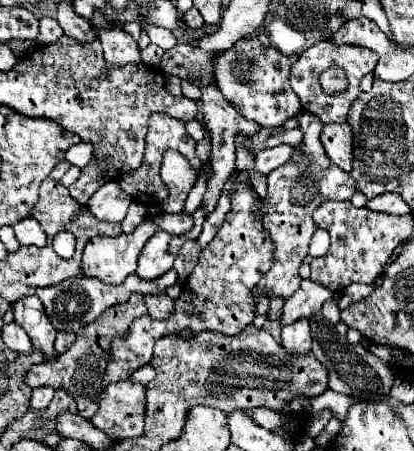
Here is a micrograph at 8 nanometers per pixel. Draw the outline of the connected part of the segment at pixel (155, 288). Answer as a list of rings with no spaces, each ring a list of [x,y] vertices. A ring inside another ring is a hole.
[[[131,274],[129,278],[125,278],[125,282],[117,284],[117,286],[109,286],[109,284],[101,284],[97,278],[87,278],[87,276],[75,276],[69,278],[57,286],[45,286],[41,290],[37,290],[35,294],[39,296],[39,300],[45,306],[45,312],[53,324],[55,330],[63,330],[63,332],[77,332],[85,326],[89,326],[91,322],[95,322],[107,308],[127,302],[131,298],[131,294],[161,294],[159,290],[159,282],[157,280],[141,280],[139,276]]]

